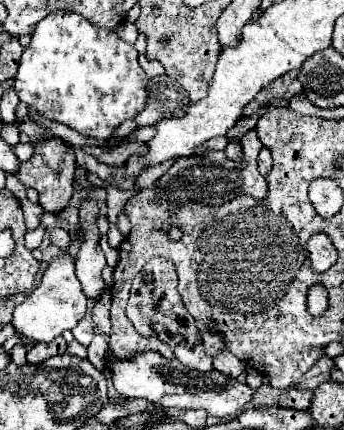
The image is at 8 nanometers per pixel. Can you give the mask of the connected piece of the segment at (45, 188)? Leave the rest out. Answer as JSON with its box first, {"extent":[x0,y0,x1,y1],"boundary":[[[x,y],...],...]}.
{"extent":[17,137,75,211],"boundary":[[[45,137],[33,143],[33,157],[29,161],[19,163],[17,179],[25,187],[31,187],[39,193],[39,205],[47,211],[65,209],[73,195],[73,173],[75,173],[75,153],[73,145],[63,141],[61,137]]]}

